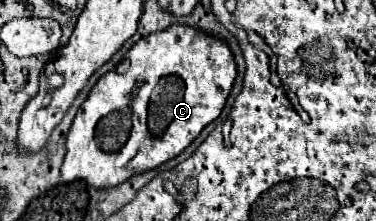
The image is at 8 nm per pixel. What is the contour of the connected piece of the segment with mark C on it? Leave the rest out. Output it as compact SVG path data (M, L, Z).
M172 25L166 31L158 31L140 39L126 57L130 69L122 75L118 71L106 73L92 87L88 99L82 103L80 111L74 117L74 123L66 137L66 157L60 169L64 183L84 181L94 189L118 187L132 175L152 171L162 163L174 159L200 135L200 131L208 123L212 123L220 115L236 77L236 63L228 45L212 35L184 25Z

